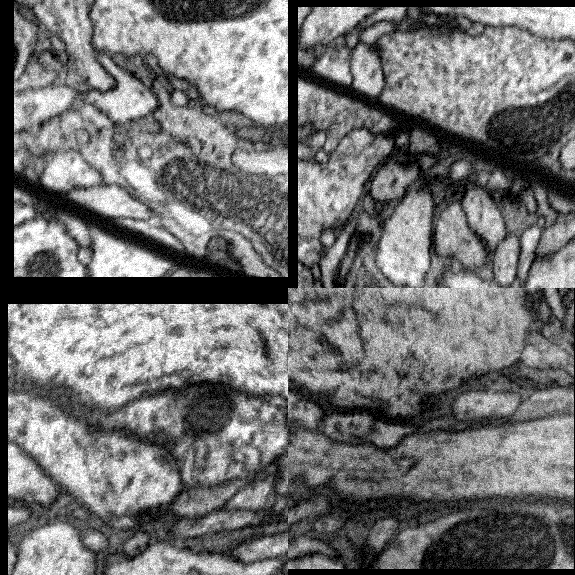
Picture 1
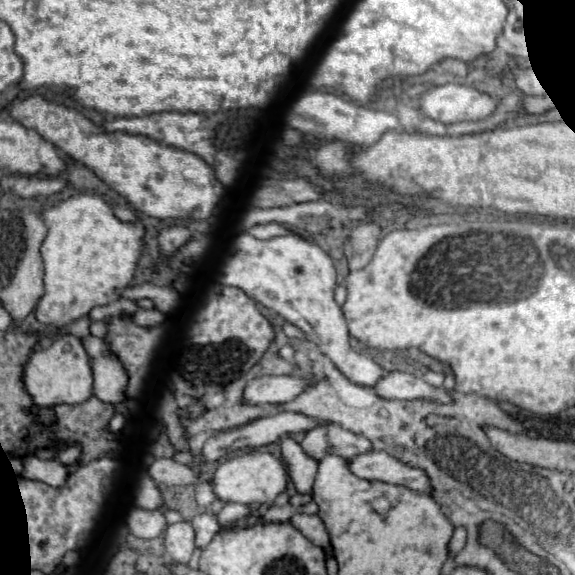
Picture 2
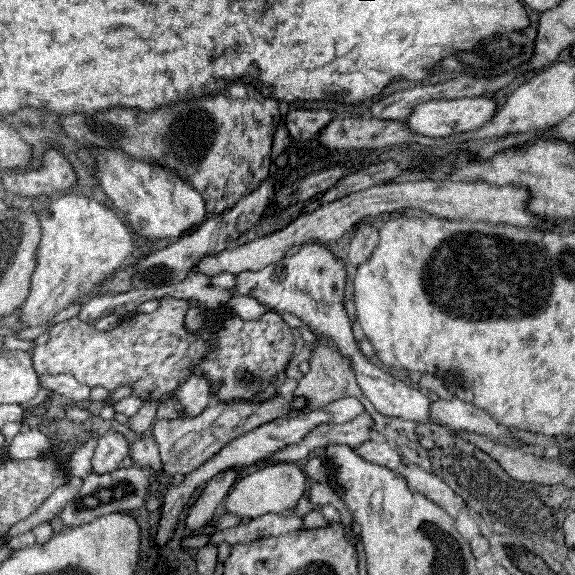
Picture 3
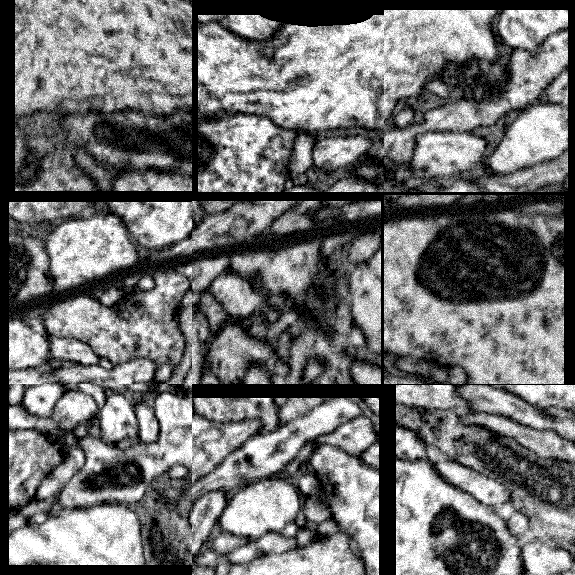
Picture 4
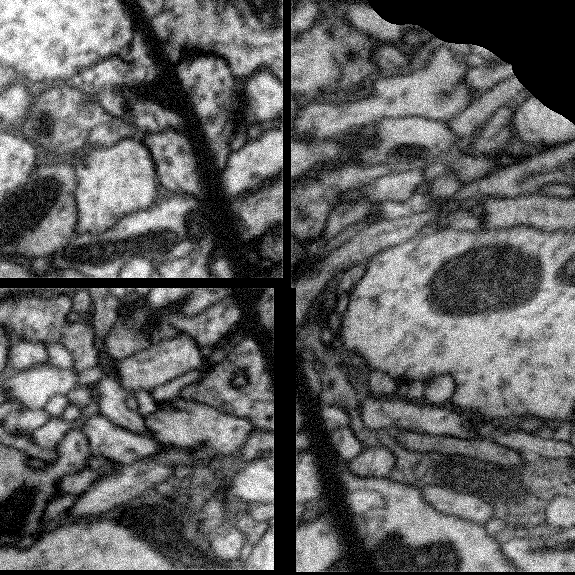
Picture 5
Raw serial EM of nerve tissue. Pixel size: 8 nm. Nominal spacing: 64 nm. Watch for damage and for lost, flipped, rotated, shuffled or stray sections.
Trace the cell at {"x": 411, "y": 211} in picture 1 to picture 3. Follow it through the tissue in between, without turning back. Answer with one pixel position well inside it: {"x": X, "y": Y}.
{"x": 84, "y": 574}

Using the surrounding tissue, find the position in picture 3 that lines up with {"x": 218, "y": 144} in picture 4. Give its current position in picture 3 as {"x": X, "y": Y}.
{"x": 213, "y": 124}

